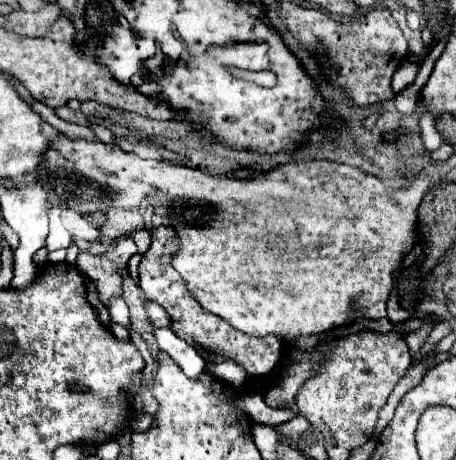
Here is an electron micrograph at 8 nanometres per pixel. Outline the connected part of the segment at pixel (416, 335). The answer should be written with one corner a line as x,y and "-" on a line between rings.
427,324
427,326
419,328
419,330
413,330
413,332
409,332
409,334
405,336
405,342
407,342
407,346
409,346
409,354
411,354
411,356
415,356
415,354
423,348
429,332
431,332
431,324

